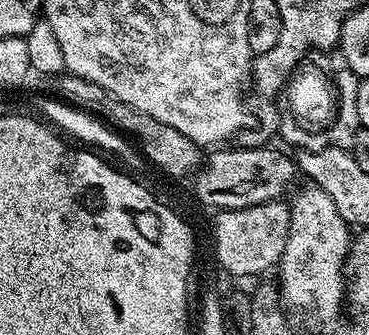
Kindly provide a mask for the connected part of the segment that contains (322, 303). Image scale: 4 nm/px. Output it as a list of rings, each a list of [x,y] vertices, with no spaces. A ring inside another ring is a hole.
[[[305,187],[309,188],[303,189],[297,197],[294,195],[289,204],[287,246],[283,250],[280,265],[275,272],[275,275],[281,279],[279,300],[286,309],[298,308],[301,312],[314,312],[317,316],[333,316],[340,310],[341,304],[343,308],[347,300],[347,281],[344,270],[345,259],[349,257],[351,226],[341,217],[339,210],[335,210],[335,202],[331,202],[330,196],[322,188]]]

